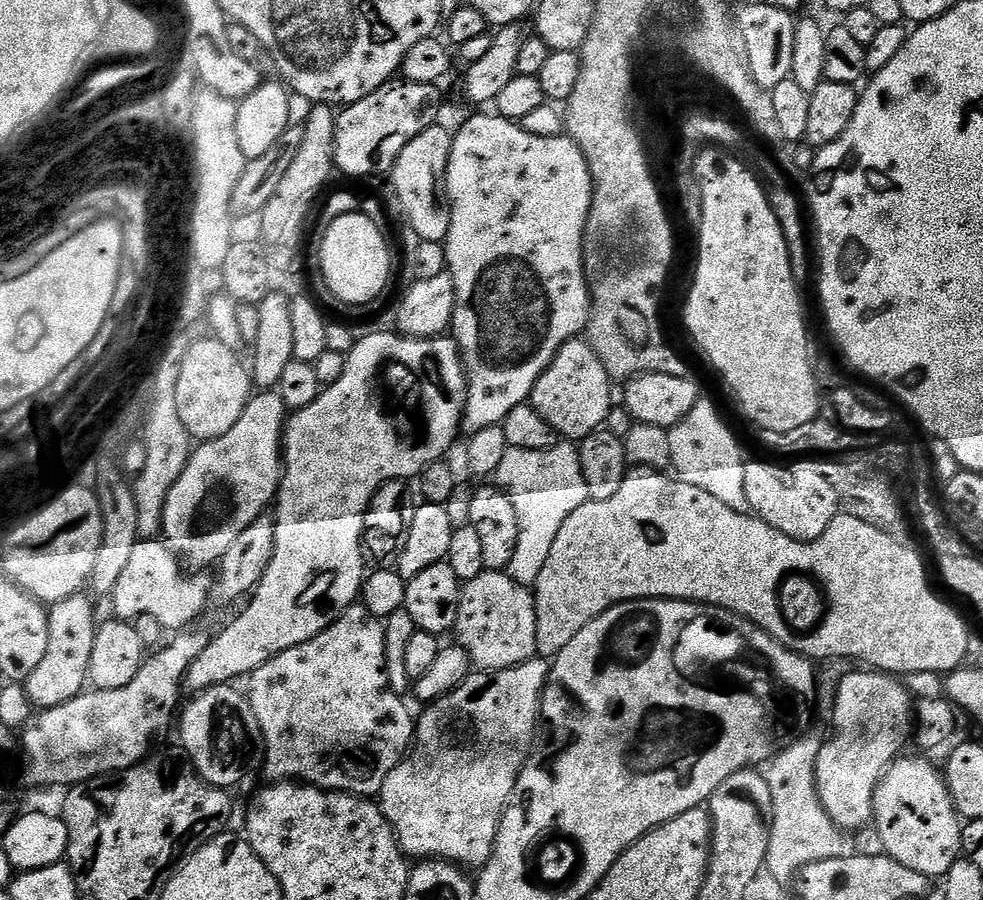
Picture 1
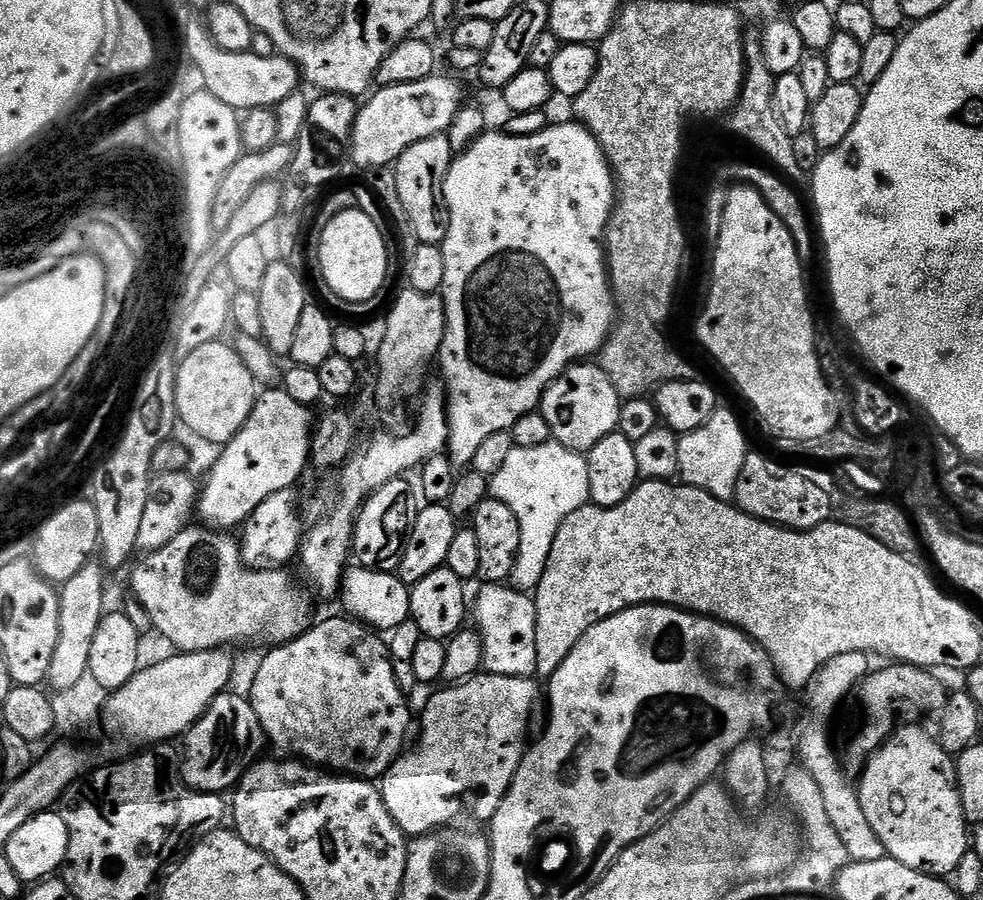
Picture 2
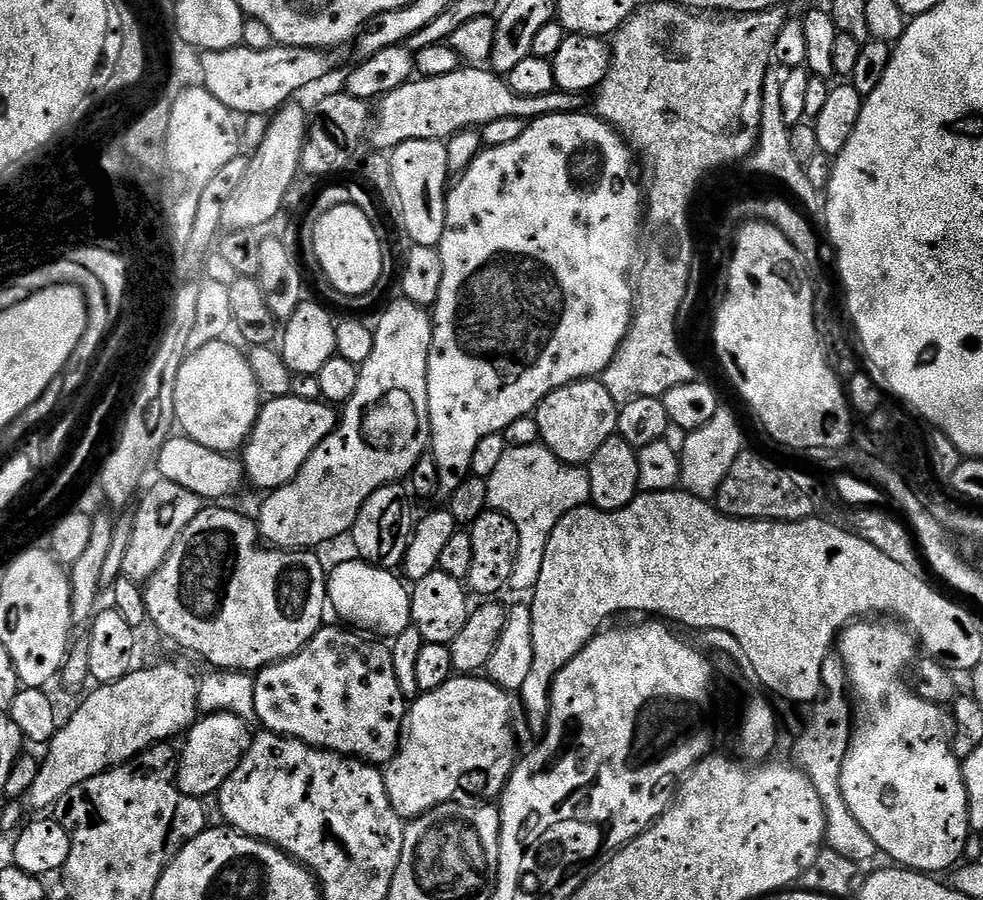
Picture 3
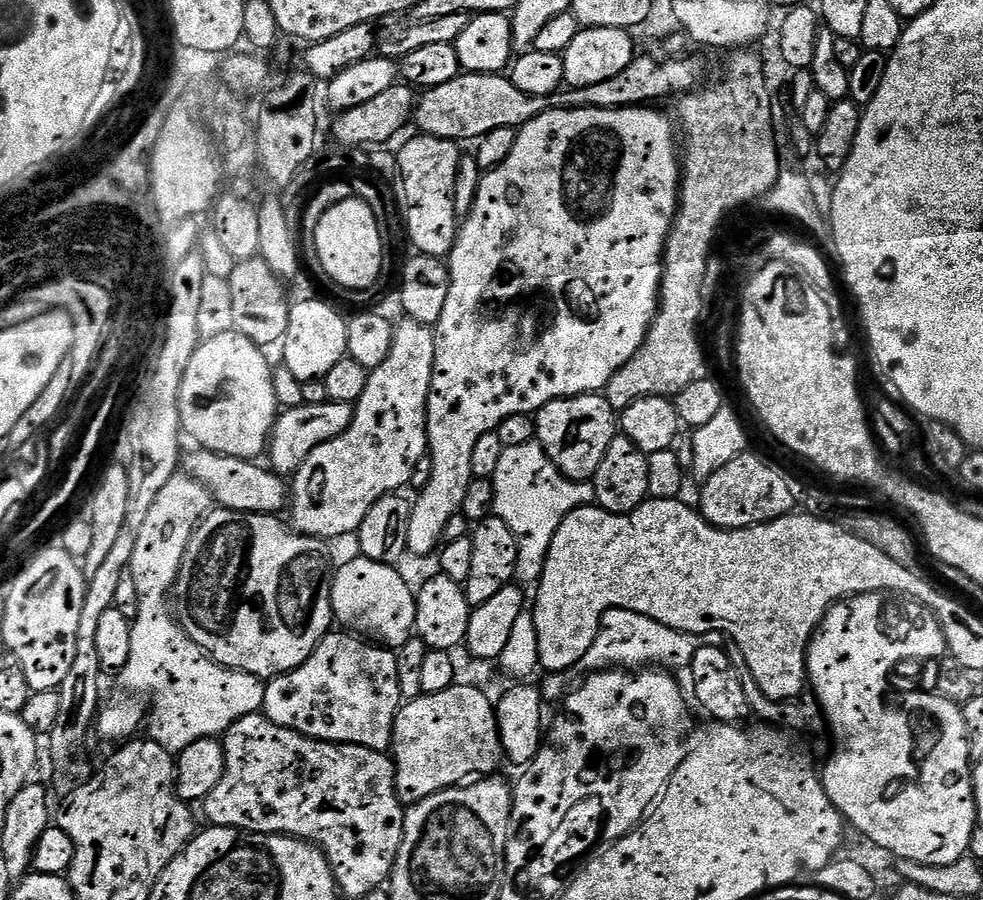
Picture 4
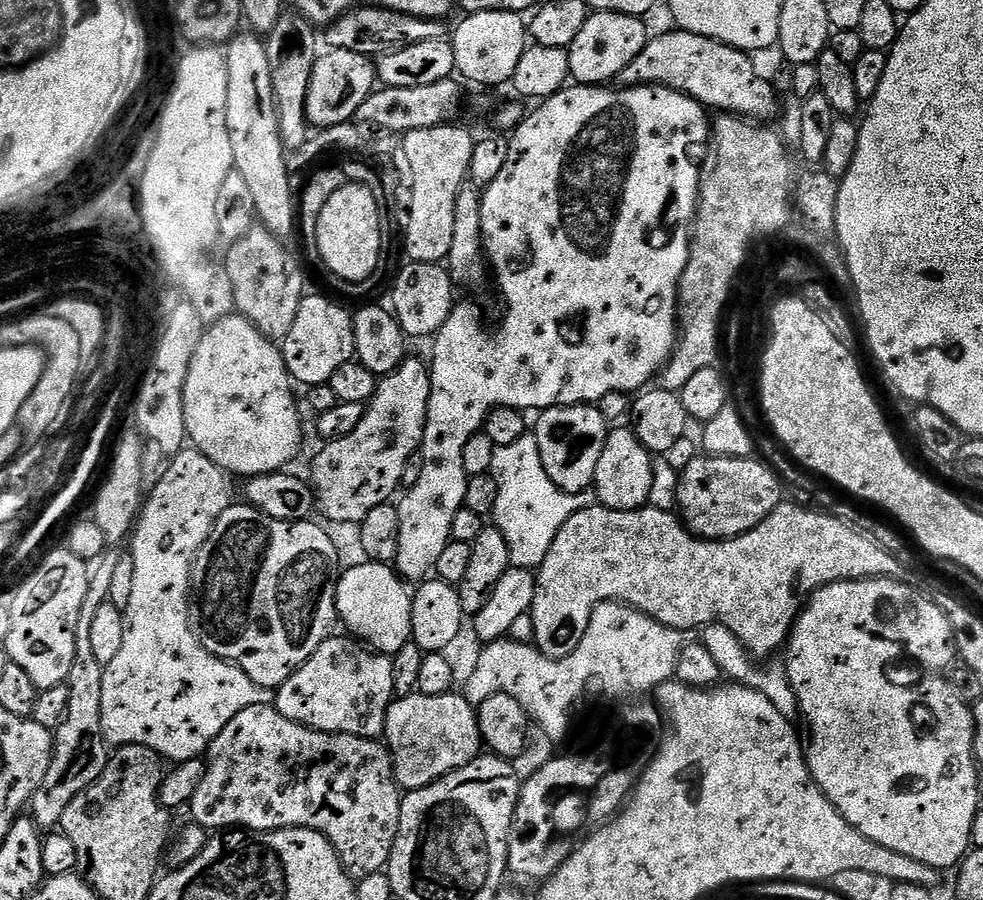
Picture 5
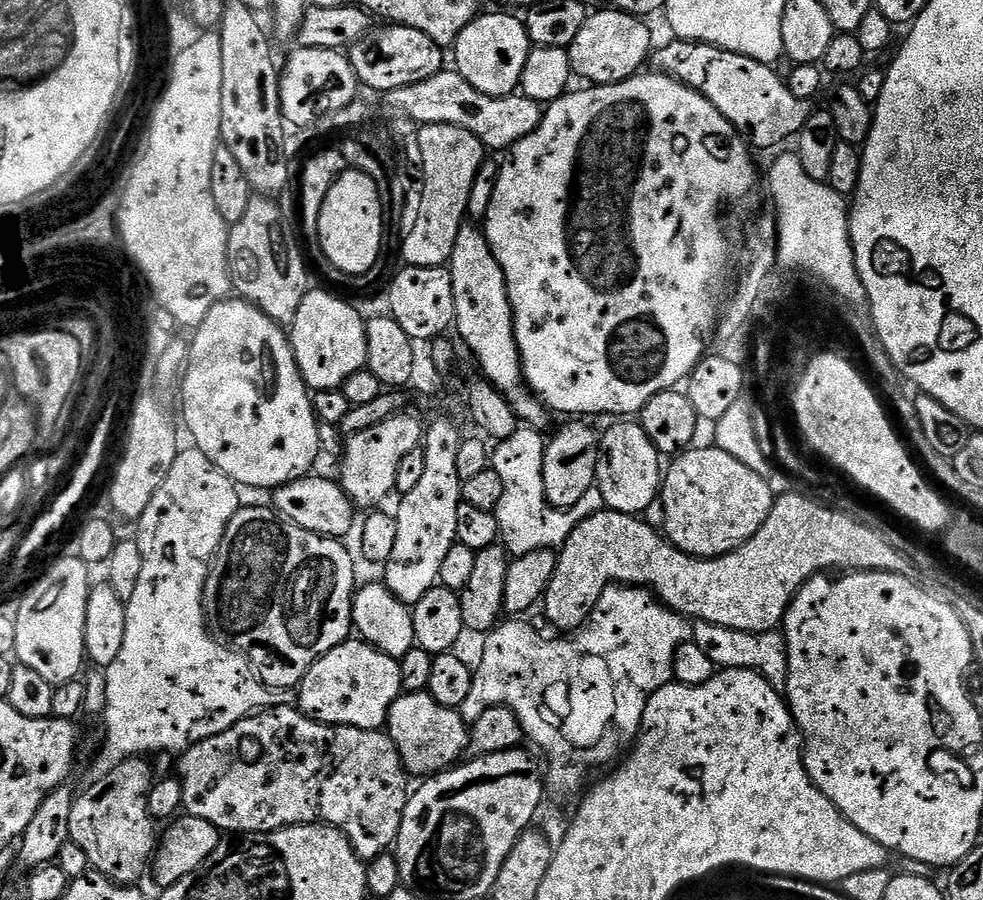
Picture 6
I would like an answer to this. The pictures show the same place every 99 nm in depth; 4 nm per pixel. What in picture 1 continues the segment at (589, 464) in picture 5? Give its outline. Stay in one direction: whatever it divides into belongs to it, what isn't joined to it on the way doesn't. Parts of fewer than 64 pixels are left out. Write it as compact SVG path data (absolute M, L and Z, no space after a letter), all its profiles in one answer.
M577 338L566 341L558 350L548 369L538 378L530 403L556 431L557 437L579 442L607 425L608 415L614 407L612 387L614 381L592 345L587 339Z

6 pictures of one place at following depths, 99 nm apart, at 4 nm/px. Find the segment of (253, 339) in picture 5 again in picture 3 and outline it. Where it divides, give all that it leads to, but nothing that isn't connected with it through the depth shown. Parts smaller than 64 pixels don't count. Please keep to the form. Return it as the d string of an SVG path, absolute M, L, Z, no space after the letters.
M227 339L210 342L210 346L185 357L178 370L174 410L184 436L210 450L232 454L248 443L260 418L262 397L247 355L228 343Z

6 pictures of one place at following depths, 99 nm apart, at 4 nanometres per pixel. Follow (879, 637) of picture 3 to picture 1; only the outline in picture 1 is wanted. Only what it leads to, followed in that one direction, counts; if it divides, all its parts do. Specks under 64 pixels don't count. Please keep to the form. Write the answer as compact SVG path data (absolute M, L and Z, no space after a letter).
M897 759L878 782L874 794L874 829L885 842L887 855L902 866L929 878L944 878L962 856L962 820L941 769L924 760Z

